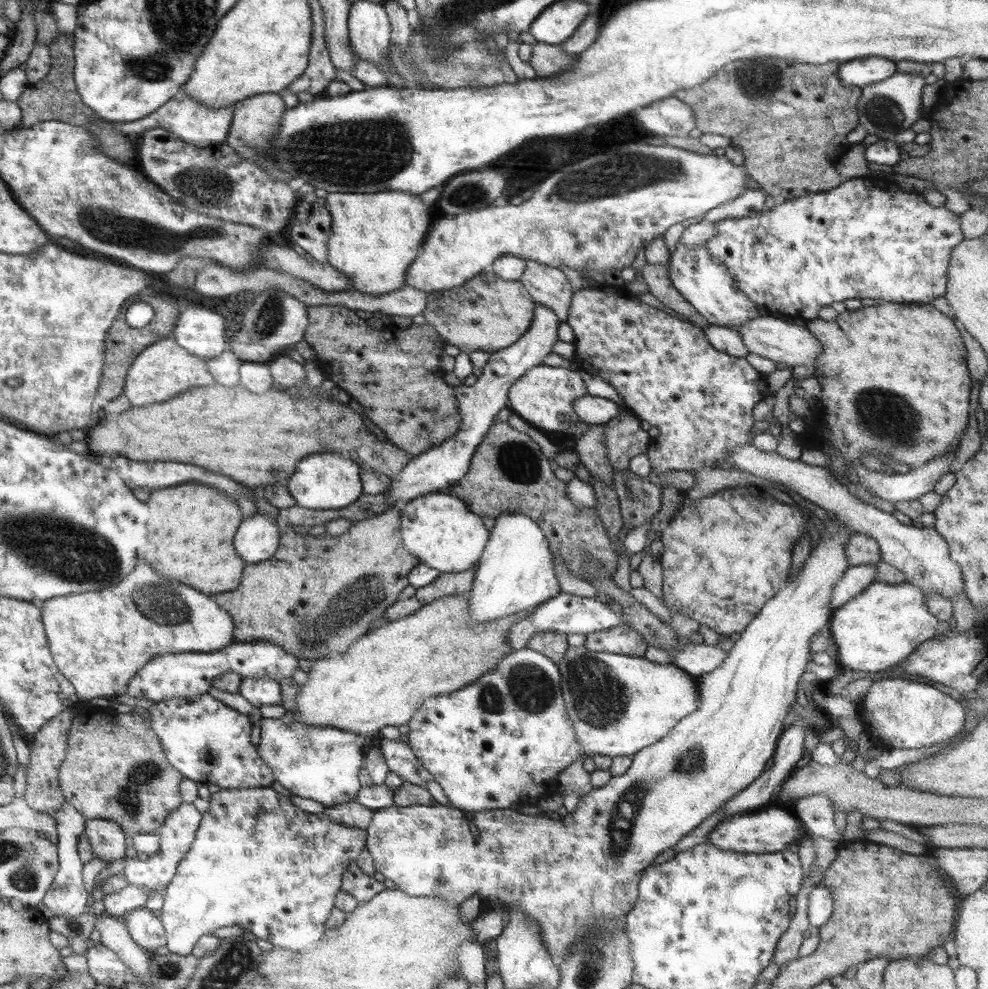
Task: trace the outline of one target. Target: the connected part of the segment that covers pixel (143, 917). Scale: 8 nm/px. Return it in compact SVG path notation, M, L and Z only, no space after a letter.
M140 907L122 917L130 937L143 950L156 952L160 946L168 944L168 936L164 932L165 926L162 926L162 920L154 916L150 909Z

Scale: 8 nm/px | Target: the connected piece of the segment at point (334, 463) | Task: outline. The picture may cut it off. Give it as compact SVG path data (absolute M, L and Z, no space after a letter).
M314 454L302 460L302 466L290 476L287 483L289 493L296 505L312 510L332 510L346 508L362 496L363 488L360 478L361 466L352 459L340 454Z

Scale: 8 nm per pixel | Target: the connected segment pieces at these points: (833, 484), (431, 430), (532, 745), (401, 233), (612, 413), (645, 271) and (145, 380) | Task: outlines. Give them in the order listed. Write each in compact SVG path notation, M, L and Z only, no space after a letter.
M752 444L742 445L730 451L726 457L736 469L776 482L785 490L794 490L802 498L833 512L854 533L867 534L877 540L881 561L901 570L907 579L906 583L919 587L925 594L939 594L951 599L964 591L961 568L950 558L948 543L934 527L918 528L902 524L893 514L858 499L826 467L808 465L800 460L788 460L775 452L760 452Z
M313 305L307 307L306 312L308 329L304 341L316 352L317 363L322 364L321 372L325 379L359 402L363 414L383 430L388 442L417 458L458 432L462 421L455 388L444 380L445 372L440 360L447 343L429 323L421 326L413 323L409 328L387 324L382 330L374 330L348 307Z
M527 646L520 650L510 651L498 664L494 670L482 674L476 682L470 683L468 686L455 690L450 694L434 695L427 698L419 706L409 720L408 746L416 755L416 758L424 765L424 768L432 774L436 782L442 786L450 807L458 810L468 810L475 814L480 811L490 809L510 809L519 804L527 804L537 802L544 795L551 795L558 792L559 784L557 776L570 766L573 762L584 760L588 756L583 749L582 743L579 741L575 733L575 726L572 724L568 716L566 705L564 702L563 692L561 689L562 673L559 665L552 662L546 655L540 654L536 650L530 650Z
M408 191L328 193L323 202L331 214L332 223L332 230L327 244L327 262L334 266L335 269L347 274L353 286L350 291L380 296L406 286L408 267L420 252L432 220L437 215L428 214L431 207L424 204L420 199L420 195L415 195Z
M582 395L572 406L579 420L586 424L605 424L618 415L617 403L599 396Z
M646 263L641 267L644 282L662 304L685 316L690 323L697 325L700 329L708 329L711 325L700 316L690 303L672 286L669 277L669 263L666 265L655 265Z
M172 337L164 338L150 346L150 350L142 350L141 355L130 365L128 380L125 382L124 396L128 397L132 407L148 406L156 402L169 401L170 398L178 397L178 394L198 387L210 387L217 384L210 374L208 362L197 355L190 354L184 347L176 342Z

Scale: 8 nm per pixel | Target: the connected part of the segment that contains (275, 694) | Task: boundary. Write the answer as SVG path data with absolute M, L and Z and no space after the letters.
M270 677L243 678L239 693L250 704L257 707L281 704L279 682Z

